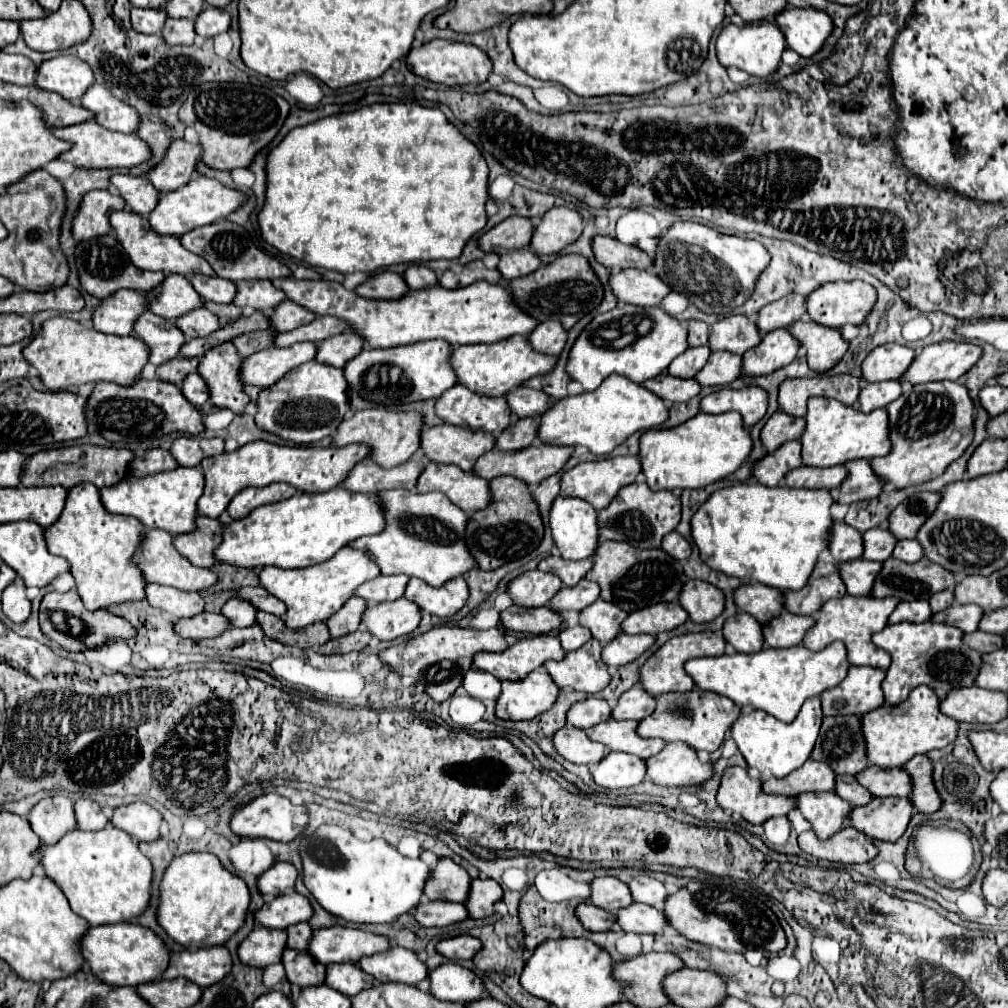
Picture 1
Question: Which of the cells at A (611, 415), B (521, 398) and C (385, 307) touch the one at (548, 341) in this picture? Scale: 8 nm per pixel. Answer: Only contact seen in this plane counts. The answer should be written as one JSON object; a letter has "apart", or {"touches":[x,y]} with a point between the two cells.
{"A":"apart","B":"apart","C":{"touches":[532,329]}}

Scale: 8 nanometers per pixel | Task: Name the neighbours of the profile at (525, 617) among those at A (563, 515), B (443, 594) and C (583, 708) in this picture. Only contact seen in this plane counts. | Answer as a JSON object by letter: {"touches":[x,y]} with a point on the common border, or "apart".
{"A":"apart","B":"apart","C":"apart"}

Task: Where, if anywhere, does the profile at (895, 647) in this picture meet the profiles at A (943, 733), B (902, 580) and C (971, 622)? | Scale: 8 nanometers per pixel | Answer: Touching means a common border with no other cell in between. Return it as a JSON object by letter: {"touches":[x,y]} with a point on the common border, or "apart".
{"A":{"touches":[911,690]},"B":"apart","C":{"touches":[948,624]}}

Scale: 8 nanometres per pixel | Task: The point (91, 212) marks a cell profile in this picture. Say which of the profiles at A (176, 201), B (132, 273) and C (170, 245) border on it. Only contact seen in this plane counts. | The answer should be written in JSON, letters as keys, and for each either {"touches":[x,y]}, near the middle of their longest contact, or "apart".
{"A":"apart","B":{"touches":[94,237]},"C":{"touches":[110,215]}}

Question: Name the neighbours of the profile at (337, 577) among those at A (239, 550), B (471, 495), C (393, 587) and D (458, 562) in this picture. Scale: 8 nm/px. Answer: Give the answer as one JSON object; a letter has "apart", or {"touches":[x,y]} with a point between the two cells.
{"A":{"touches":[303,566]},"B":"apart","C":{"touches":[363,582]},"D":{"touches":[367,555]}}

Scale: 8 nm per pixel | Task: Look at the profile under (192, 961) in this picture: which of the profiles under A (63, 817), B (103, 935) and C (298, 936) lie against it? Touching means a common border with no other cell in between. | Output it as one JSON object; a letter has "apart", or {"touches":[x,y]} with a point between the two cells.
{"A":"apart","B":{"touches":[167,965]},"C":"apart"}

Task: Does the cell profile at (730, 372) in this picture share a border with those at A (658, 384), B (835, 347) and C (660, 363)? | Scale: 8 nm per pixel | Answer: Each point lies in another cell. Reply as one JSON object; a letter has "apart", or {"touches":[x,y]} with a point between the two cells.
{"A":{"touches":[697,382]},"B":"apart","C":"apart"}

